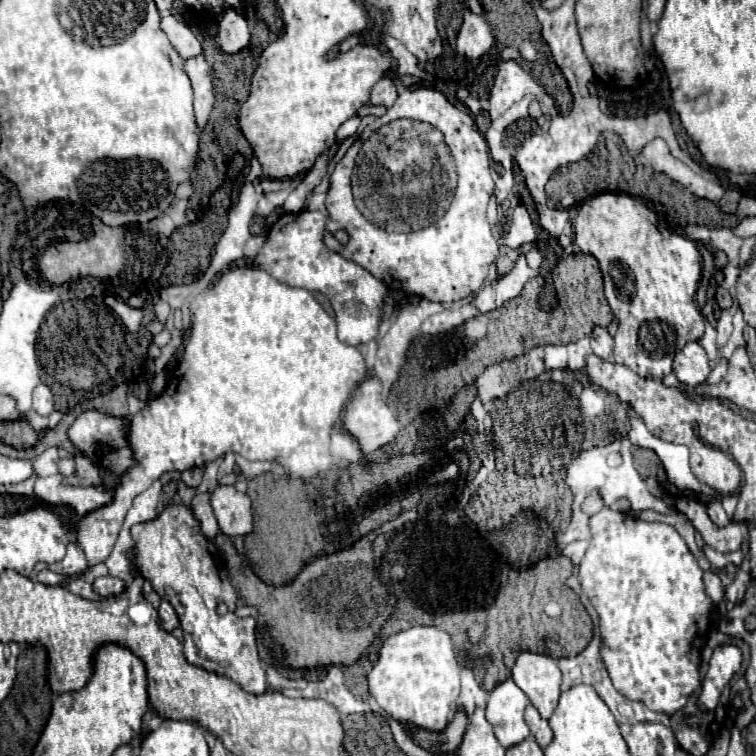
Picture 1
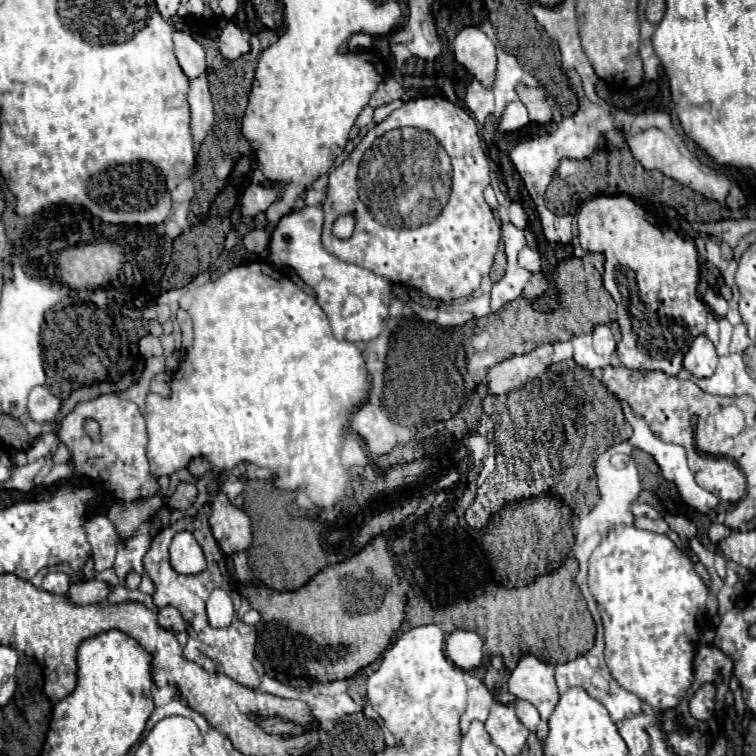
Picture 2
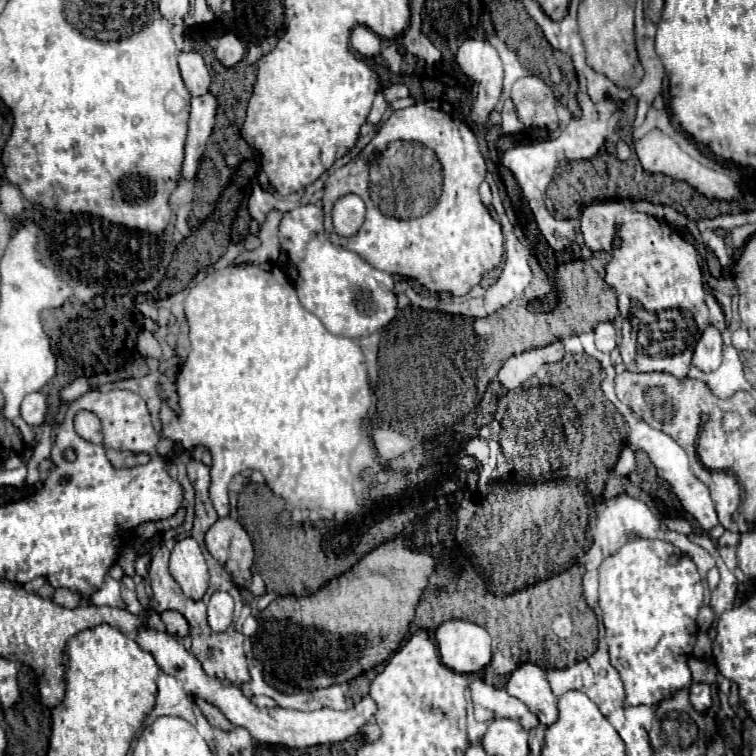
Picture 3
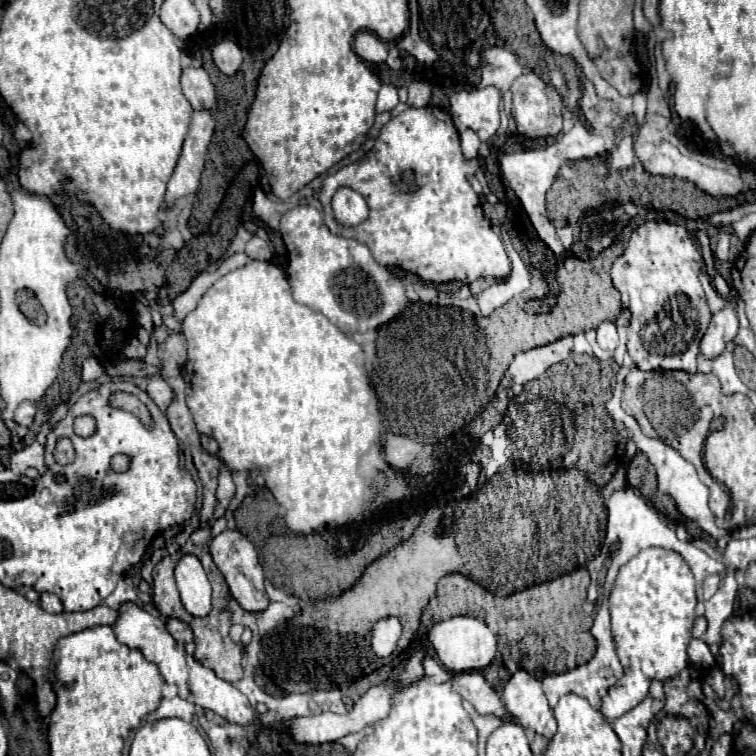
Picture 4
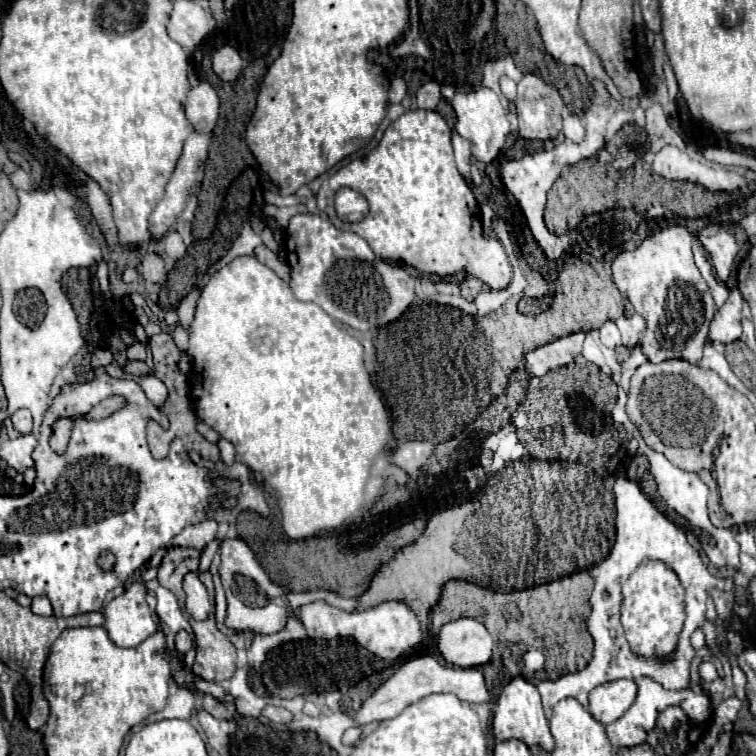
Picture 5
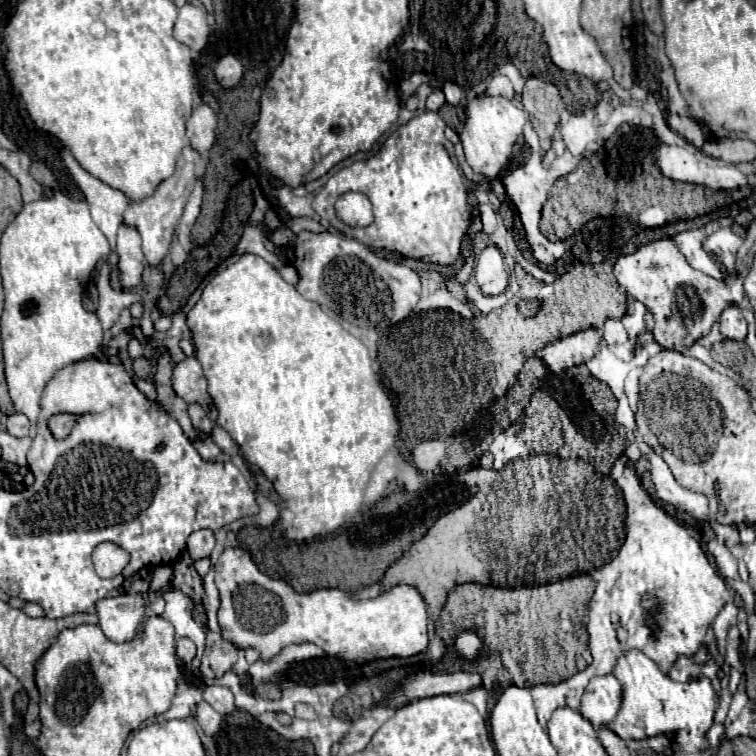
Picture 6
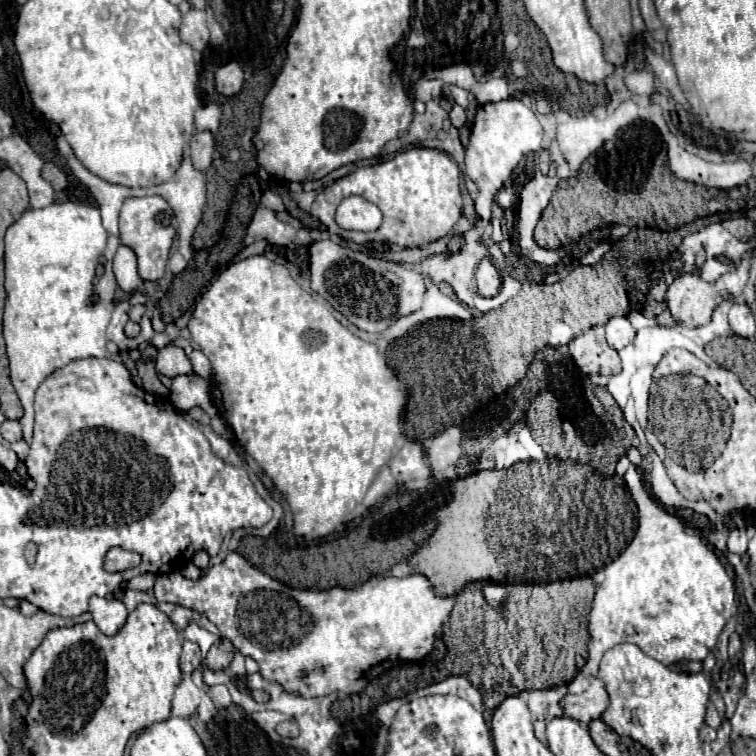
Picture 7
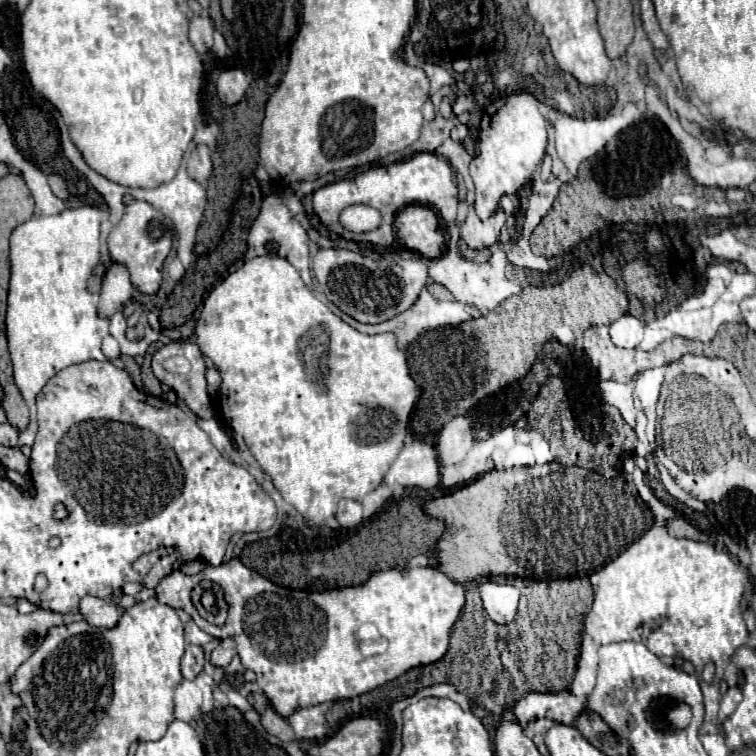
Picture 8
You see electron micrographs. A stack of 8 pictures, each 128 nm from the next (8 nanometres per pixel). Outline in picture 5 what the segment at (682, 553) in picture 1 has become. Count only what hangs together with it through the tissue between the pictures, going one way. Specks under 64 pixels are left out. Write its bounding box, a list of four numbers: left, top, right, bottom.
[588,564,684,726]

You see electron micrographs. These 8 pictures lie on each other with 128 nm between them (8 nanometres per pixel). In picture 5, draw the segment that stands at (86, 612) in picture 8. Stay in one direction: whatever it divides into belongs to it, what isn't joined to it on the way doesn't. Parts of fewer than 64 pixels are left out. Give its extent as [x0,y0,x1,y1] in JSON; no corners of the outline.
[104,582,158,648]

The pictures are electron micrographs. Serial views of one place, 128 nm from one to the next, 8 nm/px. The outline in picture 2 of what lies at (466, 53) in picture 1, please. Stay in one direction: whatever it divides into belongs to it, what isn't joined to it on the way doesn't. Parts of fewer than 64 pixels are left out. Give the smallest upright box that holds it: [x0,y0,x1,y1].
[454,28,496,86]

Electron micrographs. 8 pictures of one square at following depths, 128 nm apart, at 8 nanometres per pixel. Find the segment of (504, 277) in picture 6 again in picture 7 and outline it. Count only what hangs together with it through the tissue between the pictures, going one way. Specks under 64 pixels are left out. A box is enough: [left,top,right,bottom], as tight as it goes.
[478,258,500,296]

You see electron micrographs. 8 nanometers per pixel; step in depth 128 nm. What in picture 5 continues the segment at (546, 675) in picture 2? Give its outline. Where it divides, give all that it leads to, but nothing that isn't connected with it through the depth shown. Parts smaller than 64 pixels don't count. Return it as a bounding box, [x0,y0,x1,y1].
[492,676,554,752]

